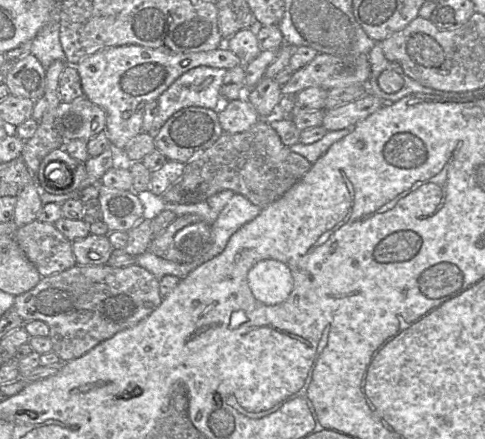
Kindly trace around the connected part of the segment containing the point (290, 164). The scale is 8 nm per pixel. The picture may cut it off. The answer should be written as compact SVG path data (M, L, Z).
M267 119L259 121L249 130L237 133L223 133L216 142L185 164L182 176L162 195L164 201L178 204L194 204L206 200L223 190L241 194L251 203L265 208L282 197L310 169L312 164L303 156L285 146Z

